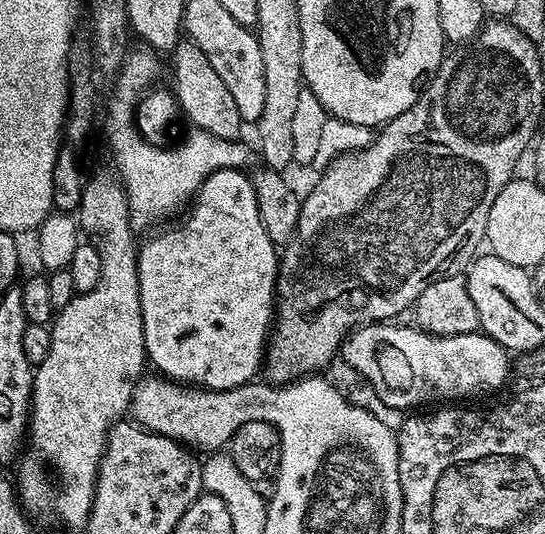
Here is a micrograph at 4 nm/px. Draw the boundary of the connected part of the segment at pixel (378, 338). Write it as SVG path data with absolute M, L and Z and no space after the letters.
M365 322L352 329L341 343L340 359L345 359L351 367L357 368L360 378L377 392L382 401L391 408L417 410L428 400L437 402L461 402L464 396L476 392L493 392L505 384L509 376L510 353L499 342L478 330L454 336L435 336L424 328L397 324L401 322Z

